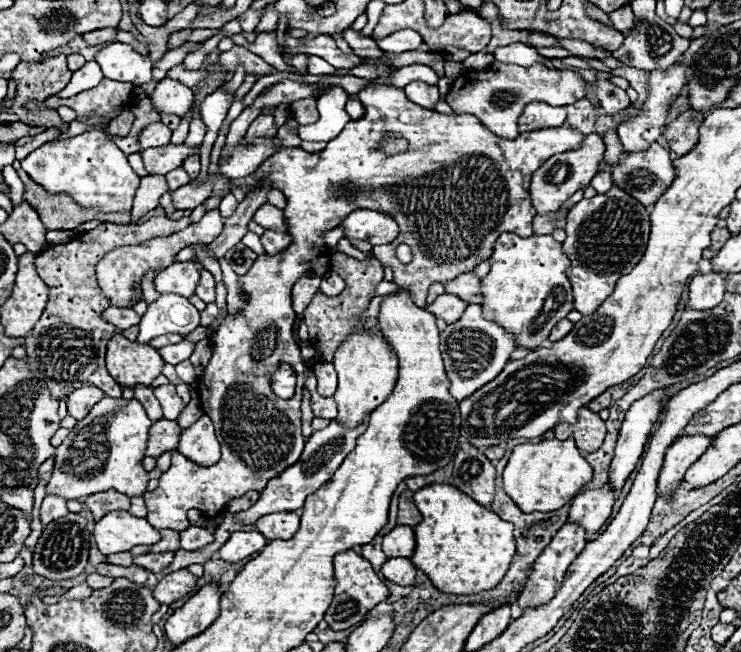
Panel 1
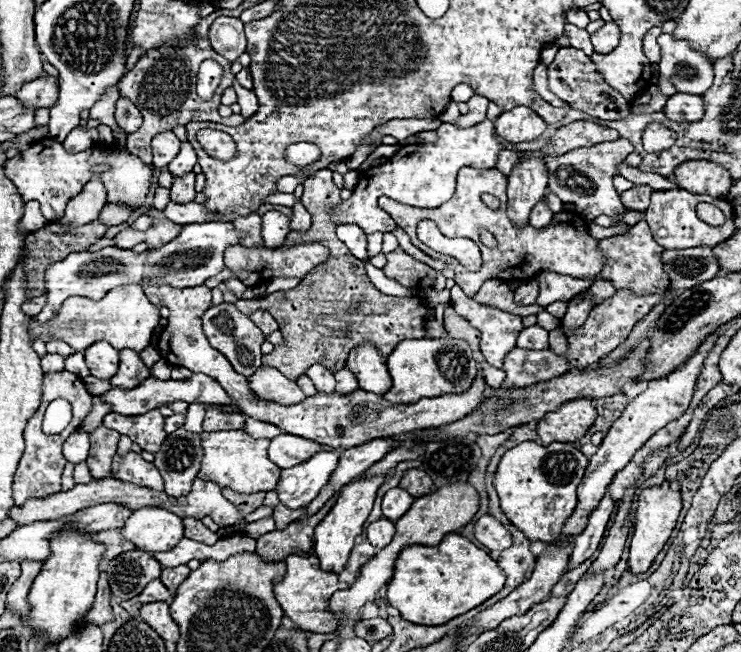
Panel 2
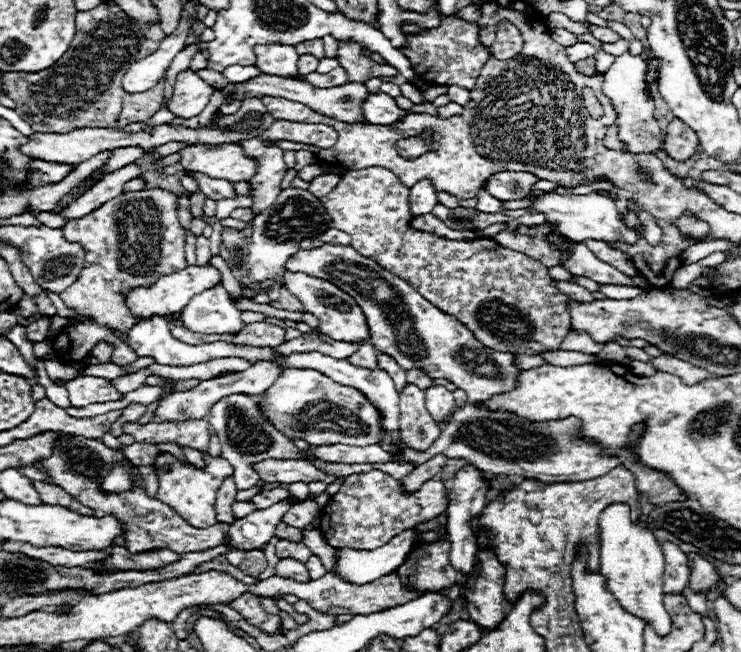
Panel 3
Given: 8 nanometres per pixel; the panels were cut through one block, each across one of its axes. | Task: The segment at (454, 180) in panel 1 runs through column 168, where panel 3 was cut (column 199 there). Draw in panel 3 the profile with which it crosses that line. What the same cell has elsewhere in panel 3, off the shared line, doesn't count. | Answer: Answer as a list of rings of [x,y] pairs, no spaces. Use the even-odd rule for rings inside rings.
[[[207,452],[203,453],[206,462],[204,469],[196,468],[192,464],[184,464],[178,458],[174,458],[172,454],[158,454],[156,456],[156,466],[168,464],[170,468],[166,470],[156,470],[158,474],[158,494],[156,498],[160,502],[166,502],[170,508],[174,508],[182,518],[186,518],[186,522],[190,522],[190,526],[194,528],[206,528],[216,524],[216,512],[214,512],[214,500],[216,500],[216,492],[222,486],[224,478],[232,476],[234,470],[227,460],[222,457],[212,457]]]

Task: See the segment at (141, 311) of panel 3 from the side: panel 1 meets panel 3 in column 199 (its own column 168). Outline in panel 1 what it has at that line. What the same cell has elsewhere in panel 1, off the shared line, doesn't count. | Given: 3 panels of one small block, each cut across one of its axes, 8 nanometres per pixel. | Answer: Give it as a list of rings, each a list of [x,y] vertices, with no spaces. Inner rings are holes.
[[[192,260],[174,262],[168,268],[164,268],[160,274],[156,274],[154,288],[160,294],[178,294],[190,298],[198,286],[198,280],[200,280],[200,272]]]

